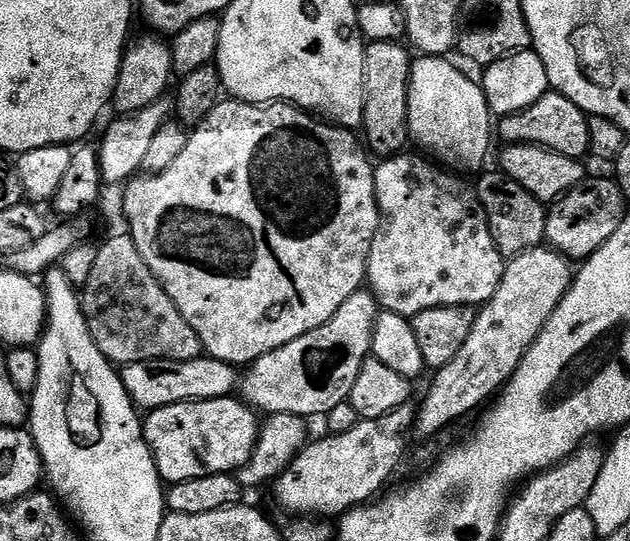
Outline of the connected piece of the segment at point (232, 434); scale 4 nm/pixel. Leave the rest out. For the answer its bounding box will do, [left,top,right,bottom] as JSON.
[143,396,258,486]

